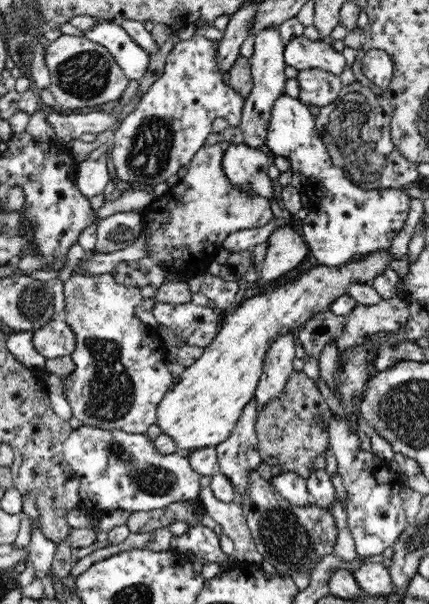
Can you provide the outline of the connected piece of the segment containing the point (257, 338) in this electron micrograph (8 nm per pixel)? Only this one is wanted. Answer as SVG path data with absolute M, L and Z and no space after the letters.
M374 250L358 254L350 260L340 264L340 266L328 266L327 264L317 263L297 276L297 278L280 284L276 282L274 288L270 291L260 292L251 296L244 302L241 302L232 314L223 316L223 322L220 326L220 332L216 334L215 340L212 340L208 346L203 347L201 358L196 360L189 368L185 368L178 378L175 385L166 396L160 401L157 408L157 423L166 434L178 445L180 454L188 454L196 448L216 447L234 431L238 419L244 407L253 399L257 384L260 382L264 370L264 360L270 347L280 336L286 336L297 328L304 328L308 322L312 322L320 312L329 310L332 302L340 296L348 294L348 288L352 283L370 282L377 276L380 276L389 266L392 255L388 250Z

